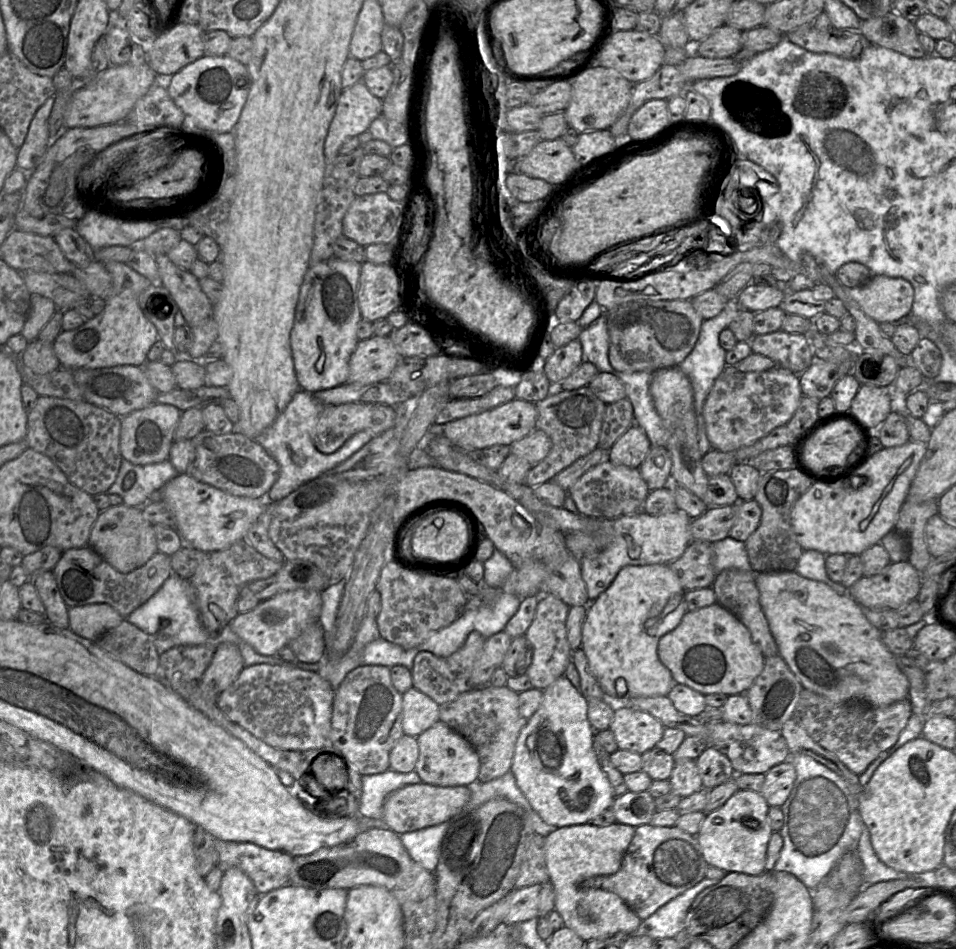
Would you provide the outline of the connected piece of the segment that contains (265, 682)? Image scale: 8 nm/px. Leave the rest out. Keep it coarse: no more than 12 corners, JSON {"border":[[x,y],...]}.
{"border":[[293,665],[244,667],[218,695],[266,744],[331,745],[335,692]]}

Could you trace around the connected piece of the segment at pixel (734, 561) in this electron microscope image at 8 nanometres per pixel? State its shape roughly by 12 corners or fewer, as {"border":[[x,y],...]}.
{"border":[[730,536],[712,544],[716,574],[753,571],[746,545]]}

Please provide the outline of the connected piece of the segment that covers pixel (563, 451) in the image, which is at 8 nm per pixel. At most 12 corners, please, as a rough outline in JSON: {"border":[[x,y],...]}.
{"border":[[588,386],[535,403],[552,442],[535,488],[598,447],[606,405]]}

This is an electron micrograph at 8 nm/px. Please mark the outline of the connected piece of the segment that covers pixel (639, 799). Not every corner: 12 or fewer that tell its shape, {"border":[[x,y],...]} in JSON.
{"border":[[648,791],[616,797],[616,822],[650,824],[657,812]]}

